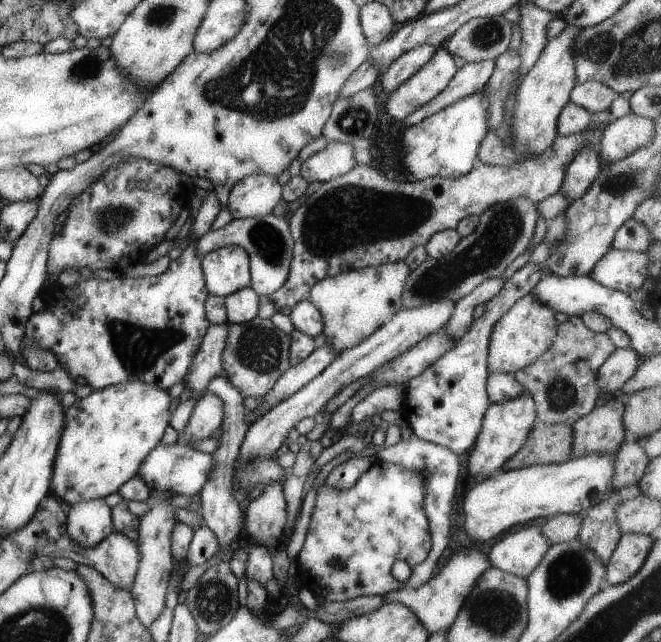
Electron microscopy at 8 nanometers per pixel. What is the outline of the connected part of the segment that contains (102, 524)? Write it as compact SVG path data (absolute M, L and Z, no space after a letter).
M104 499L80 501L67 507L68 536L82 548L98 546L114 531L112 508Z

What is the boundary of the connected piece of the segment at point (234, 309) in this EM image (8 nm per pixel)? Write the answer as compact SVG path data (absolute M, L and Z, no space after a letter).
M244 287L225 297L228 322L244 324L258 317L259 294L252 287Z

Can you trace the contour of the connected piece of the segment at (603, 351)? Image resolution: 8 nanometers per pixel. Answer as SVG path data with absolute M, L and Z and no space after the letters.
M570 317L559 324L552 346L538 360L513 374L534 398L537 421L544 424L573 424L586 416L596 406L600 396L596 382L598 370L616 349L608 334L586 328L581 317Z

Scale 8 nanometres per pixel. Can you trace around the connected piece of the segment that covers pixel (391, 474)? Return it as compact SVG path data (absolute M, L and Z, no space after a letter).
M375 462L348 490L336 490L324 483L317 491L316 505L304 544L296 558L297 576L302 587L318 595L322 601L348 602L359 596L385 596L406 588L392 575L396 560L404 560L411 569L422 564L431 549L431 532L424 510L426 490L420 474L404 470L392 462Z

